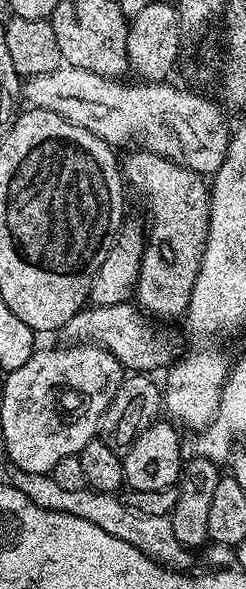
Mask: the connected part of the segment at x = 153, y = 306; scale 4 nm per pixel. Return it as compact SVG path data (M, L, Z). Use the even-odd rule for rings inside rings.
M135 153L139 154L122 159L121 173L126 185L130 189L132 186L143 197L147 214L151 217L151 227L148 225L145 230L143 259L134 297L138 305L156 319L175 318L178 314L183 316L186 315L205 252L211 215L211 191L204 175L195 174L189 168L156 154Z

